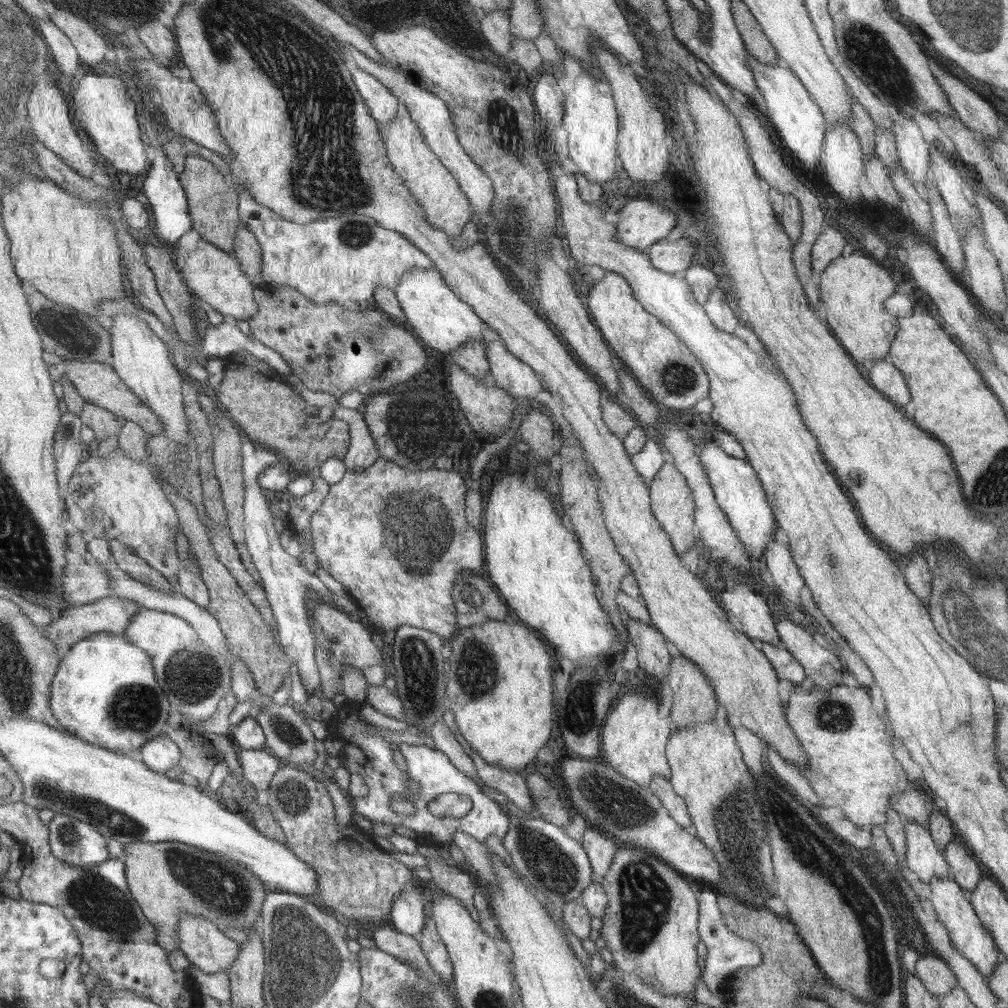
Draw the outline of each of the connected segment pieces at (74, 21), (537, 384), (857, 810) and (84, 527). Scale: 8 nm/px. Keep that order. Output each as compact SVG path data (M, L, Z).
M57 10L57 14L51 16L51 20L57 28L61 28L67 34L67 38L79 50L83 62L99 64L103 60L101 52L105 50L107 40L101 34L97 34L97 30L87 20L81 20L69 10Z
M487 342L487 350L491 362L489 378L493 380L493 386L507 390L513 398L519 400L535 400L535 396L547 388L539 372L505 350L501 342Z
M801 686L793 688L795 692L791 694L789 702L785 706L785 718L795 732L797 740L801 742L803 750L807 750L807 764L799 768L803 772L801 776L809 782L817 798L821 800L821 808L839 808L843 810L845 818L851 820L853 824L861 828L873 828L873 826L883 826L887 822L887 810L889 810L889 800L895 794L903 794L907 786L907 778L899 766L899 762L891 756L889 750L889 740L883 732L885 722L881 722L875 712L871 710L871 700L867 696L867 688L855 688L851 690L849 686L831 686L831 688L813 688L813 690L803 690Z
M121 448L109 458L89 458L77 468L77 474L65 494L75 530L83 532L85 538L103 538L107 542L119 540L131 546L139 558L177 586L177 576L183 570L175 542L181 528L181 518L175 504L171 504L167 490L163 490L163 484L155 480L147 464L133 460L131 454Z

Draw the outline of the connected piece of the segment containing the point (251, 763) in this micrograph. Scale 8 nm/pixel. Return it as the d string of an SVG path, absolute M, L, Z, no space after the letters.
M239 750L241 764L245 768L245 778L253 784L253 788L267 794L271 784L275 782L275 774L285 766L281 758L277 758L271 750Z

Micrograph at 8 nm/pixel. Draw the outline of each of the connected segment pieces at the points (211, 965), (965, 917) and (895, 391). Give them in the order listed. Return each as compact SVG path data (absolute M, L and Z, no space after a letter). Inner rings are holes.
M183 914L179 926L179 948L205 974L231 972L243 952L237 944L219 930L219 926L199 914Z
M931 878L931 882L927 882L927 884L931 888L929 902L935 908L941 924L947 928L955 950L959 950L975 968L979 968L981 976L987 978L987 976L995 974L995 968L997 968L999 958L1001 958L997 944L995 944L995 938L985 930L983 922L975 914L975 908L971 906L967 892L953 878Z
M887 358L867 360L865 368L869 372L871 386L875 386L879 392L887 394L887 398L891 398L891 402L895 402L897 406L903 406L909 402L909 392L903 382L903 376Z

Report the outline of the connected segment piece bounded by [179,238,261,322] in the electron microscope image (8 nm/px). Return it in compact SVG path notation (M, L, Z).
M201 238L197 242L197 250L187 254L187 262L185 264L179 262L179 266L181 266L181 274L185 276L187 286L191 286L191 290L193 290L193 296L197 300L203 300L209 306L217 308L219 312L223 312L231 322L251 320L251 318L255 318L255 314L259 314L261 308L255 300L255 284L243 272L241 260L235 254Z

